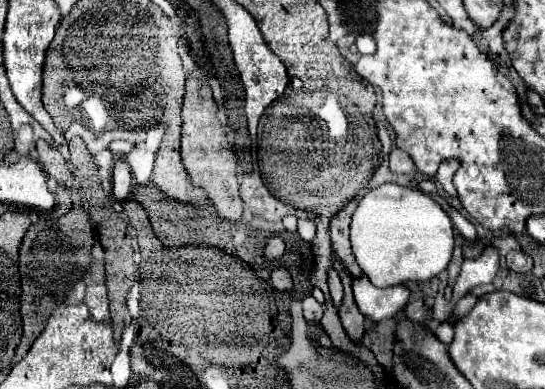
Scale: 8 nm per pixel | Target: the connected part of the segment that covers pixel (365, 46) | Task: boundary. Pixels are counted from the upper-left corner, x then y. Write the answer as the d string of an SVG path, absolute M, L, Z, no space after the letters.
M358 31L358 35L356 35L356 47L358 47L358 51L360 51L362 55L374 53L374 51L376 51L374 37L372 37L370 33L366 33L366 31Z

